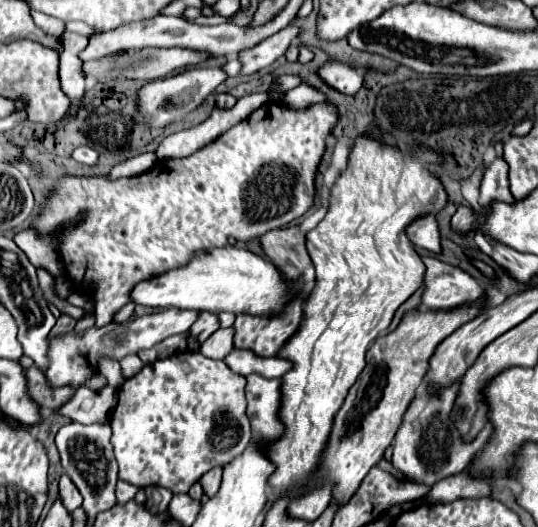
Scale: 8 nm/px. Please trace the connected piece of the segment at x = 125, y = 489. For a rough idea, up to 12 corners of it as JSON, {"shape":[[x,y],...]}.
{"shape":[[119,479],[117,503],[135,497],[137,487]]}

